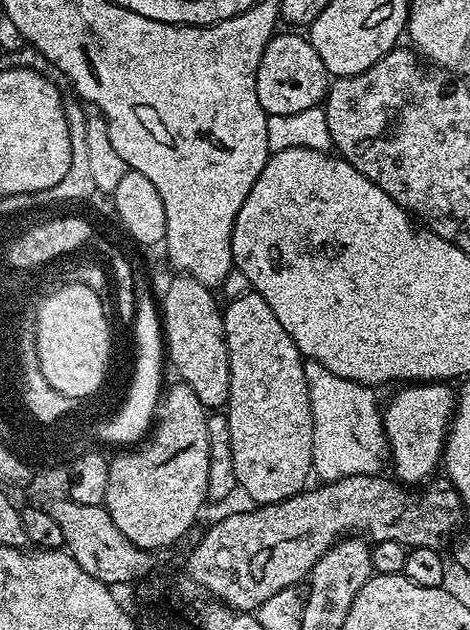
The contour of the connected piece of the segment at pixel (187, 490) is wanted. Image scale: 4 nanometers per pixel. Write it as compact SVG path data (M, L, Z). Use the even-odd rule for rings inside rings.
M176 380L175 385L168 384L162 390L162 396L155 409L154 422L142 443L136 444L134 447L128 448L126 451L119 451L114 458L109 461L109 487L105 491L105 499L103 505L106 506L109 515L112 516L113 523L117 525L121 534L129 539L130 543L135 544L139 548L149 549L152 551L160 551L165 549L174 541L185 536L191 529L191 524L195 521L195 516L202 511L203 505L207 501L207 484L209 483L209 435L207 434L208 410L203 408L201 399L197 399L197 395L193 395L193 387L189 387L184 381Z

